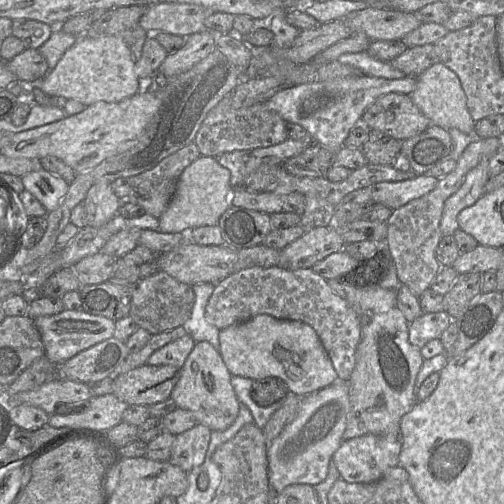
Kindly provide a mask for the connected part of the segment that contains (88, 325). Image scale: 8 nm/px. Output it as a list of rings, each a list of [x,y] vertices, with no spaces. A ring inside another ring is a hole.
[[[67,310],[47,316],[38,316],[33,319],[34,325],[41,335],[44,345],[44,355],[55,366],[63,364],[79,352],[113,337],[115,321],[83,310]]]

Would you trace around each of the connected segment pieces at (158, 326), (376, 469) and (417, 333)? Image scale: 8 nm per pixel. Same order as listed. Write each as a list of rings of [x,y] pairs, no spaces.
[[[158,270],[131,286],[131,308],[129,315],[138,327],[151,335],[182,327],[189,319],[194,305],[195,294],[192,286],[179,282],[167,273]]]
[[[367,434],[343,441],[334,453],[332,460],[341,479],[346,482],[372,483],[379,480],[388,469],[399,465],[400,451],[400,437]]]
[[[445,311],[423,313],[409,323],[409,342],[421,349],[430,340],[440,338],[452,320]]]

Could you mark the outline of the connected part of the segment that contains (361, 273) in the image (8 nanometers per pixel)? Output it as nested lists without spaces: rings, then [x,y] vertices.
[[[384,243],[378,244],[378,252],[370,259],[359,261],[355,269],[344,275],[341,279],[356,288],[365,288],[378,284],[392,263],[391,255],[384,247]]]

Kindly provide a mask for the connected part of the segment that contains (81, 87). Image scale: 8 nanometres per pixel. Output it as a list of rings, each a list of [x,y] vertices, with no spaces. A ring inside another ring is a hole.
[[[114,35],[99,38],[82,36],[63,54],[54,69],[35,85],[28,86],[36,86],[50,97],[74,99],[86,106],[98,101],[119,102],[137,94],[143,88],[143,82],[135,73],[135,64],[130,48],[122,38]]]

